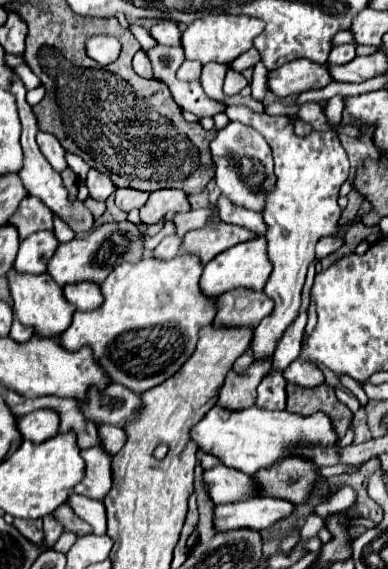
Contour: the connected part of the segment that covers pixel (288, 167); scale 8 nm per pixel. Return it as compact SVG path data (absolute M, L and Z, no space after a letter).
M245 105L227 107L225 115L231 121L239 121L259 131L269 143L275 161L277 183L273 195L265 199L265 207L261 211L265 225L269 227L269 231L265 231L265 237L269 243L269 259L273 263L273 273L265 285L265 293L275 301L275 309L255 329L251 351L253 363L257 363L273 357L279 339L299 315L301 291L305 285L307 269L315 259L317 241L321 237L337 235L339 219L343 213L337 205L337 199L341 183L349 177L349 159L339 143L339 137L333 131L311 131L307 137L289 135L295 131L293 123L287 117L269 117L265 113L255 113Z

